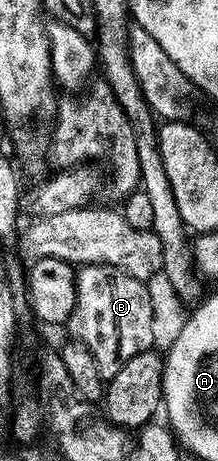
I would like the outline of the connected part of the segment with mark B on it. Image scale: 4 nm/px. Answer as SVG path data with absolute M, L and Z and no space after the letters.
M104 264L79 266L76 305L68 320L69 338L83 343L91 351L102 377L111 377L130 358L154 347L152 304L145 282Z

